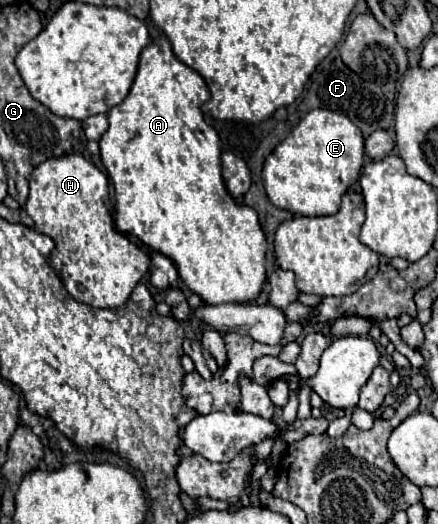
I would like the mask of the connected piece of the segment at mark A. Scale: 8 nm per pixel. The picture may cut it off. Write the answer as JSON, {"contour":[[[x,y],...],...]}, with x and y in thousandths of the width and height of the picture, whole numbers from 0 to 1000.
{"contour":[[[363,69],[354,73],[326,99],[322,99],[322,111],[317,111],[317,134],[313,134],[313,156],[304,156],[299,164],[299,176],[290,179],[290,187],[281,191],[281,198],[267,198],[249,210],[244,225],[249,225],[249,244],[244,252],[235,256],[231,271],[226,271],[226,282],[231,282],[231,305],[235,305],[235,317],[244,321],[249,328],[249,340],[258,344],[258,355],[263,355],[263,382],[267,382],[267,412],[263,412],[263,427],[267,427],[267,439],[272,443],[285,443],[285,447],[299,447],[299,450],[313,450],[326,466],[336,466],[340,473],[368,481],[368,485],[381,485],[381,492],[390,492],[409,515],[409,527],[413,534],[422,538],[422,546],[454,561],[473,580],[509,580],[509,576],[578,576],[587,569],[587,561],[596,557],[600,542],[605,542],[605,450],[600,450],[600,439],[591,431],[591,420],[587,420],[587,405],[568,393],[546,393],[518,366],[514,351],[509,351],[509,340],[505,340],[505,279],[500,279],[500,260],[495,252],[463,229],[463,218],[459,218],[459,198],[468,191],[482,187],[482,176],[473,172],[473,160],[463,156],[463,149],[436,134],[427,122],[409,118],[390,95],[390,84],[377,69]]]}

